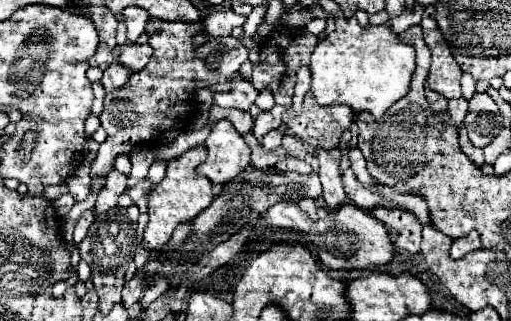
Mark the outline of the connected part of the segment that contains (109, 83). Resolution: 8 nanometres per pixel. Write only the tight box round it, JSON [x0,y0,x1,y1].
[102,63,132,91]

